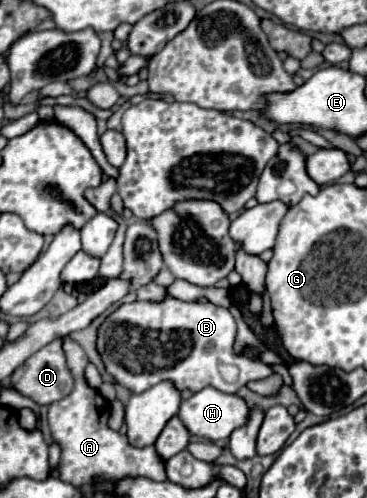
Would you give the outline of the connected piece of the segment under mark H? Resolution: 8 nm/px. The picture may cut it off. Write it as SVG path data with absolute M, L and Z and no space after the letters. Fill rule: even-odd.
M212 386L204 388L200 392L194 392L188 400L184 400L180 404L180 410L178 410L178 418L182 420L182 424L188 428L188 432L192 436L208 438L212 442L224 440L224 438L228 438L232 434L232 430L244 426L246 420L248 420L248 414L250 414L250 408L246 406L246 402L240 396L220 392L220 390L212 388Z

